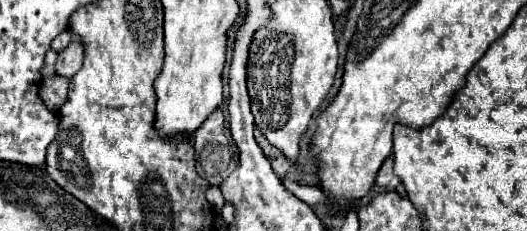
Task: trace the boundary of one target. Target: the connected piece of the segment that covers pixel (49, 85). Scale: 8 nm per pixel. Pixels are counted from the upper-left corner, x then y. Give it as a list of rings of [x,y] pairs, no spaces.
[[[49,77],[39,85],[39,97],[47,103],[47,107],[51,107],[51,111],[59,111],[59,107],[65,103],[67,83],[69,79],[65,77]]]

